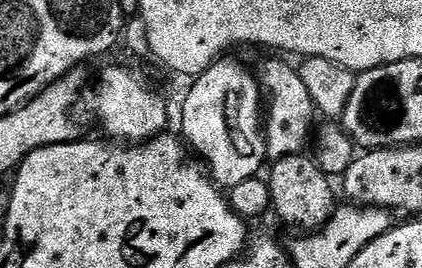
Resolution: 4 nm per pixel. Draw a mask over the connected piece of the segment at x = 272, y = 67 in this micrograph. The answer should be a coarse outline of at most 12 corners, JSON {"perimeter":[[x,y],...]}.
{"perimeter":[[277,55],[255,69],[265,151],[300,154],[315,129],[300,72]]}

